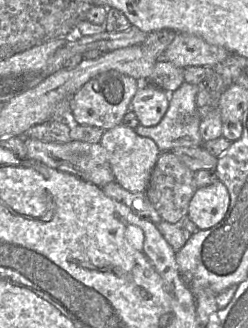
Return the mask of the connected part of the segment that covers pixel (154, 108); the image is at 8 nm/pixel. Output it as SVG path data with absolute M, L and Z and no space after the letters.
M144 83L132 98L130 110L144 127L157 125L169 106L169 93L155 85Z

